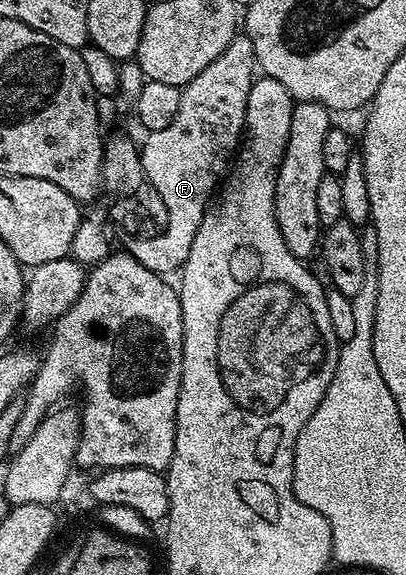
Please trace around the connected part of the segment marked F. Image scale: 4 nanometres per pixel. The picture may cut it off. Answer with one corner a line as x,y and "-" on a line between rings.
246,32
236,33
235,38
225,48
225,52
221,52
221,56
217,56
217,60
209,64
209,68
197,72
197,76
193,76
193,80
182,87
181,108
177,108
177,116
173,116
173,120
166,128
150,131
146,135
147,139
141,142
143,177
149,183
150,189
161,196
161,201
169,212
169,224
158,236
135,240
139,242
129,246
130,254
138,262
145,264
149,272
171,276
174,270
175,273
182,271
183,265
189,260
189,248
193,248
197,228
201,228
201,220
212,205
213,195
221,179
228,173
233,155
240,149
247,124
249,92
256,77
257,63
253,52
253,40

